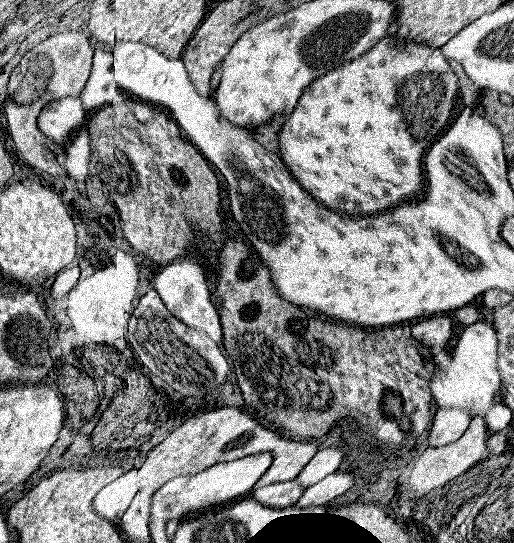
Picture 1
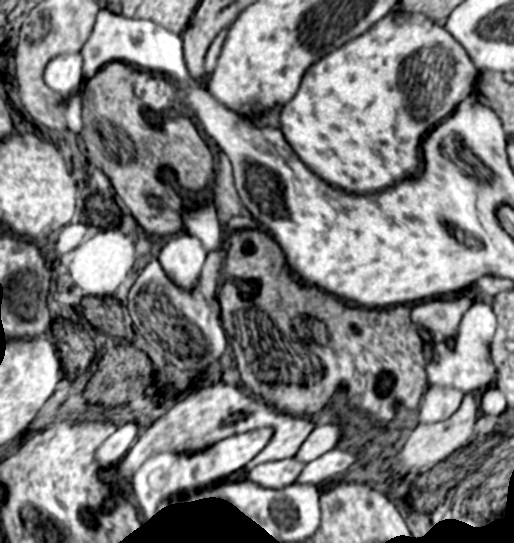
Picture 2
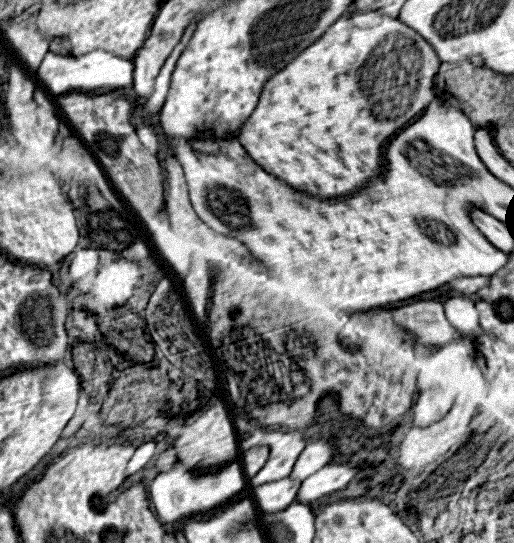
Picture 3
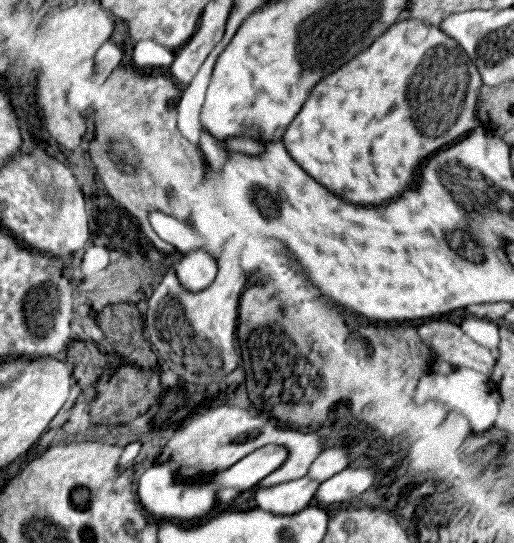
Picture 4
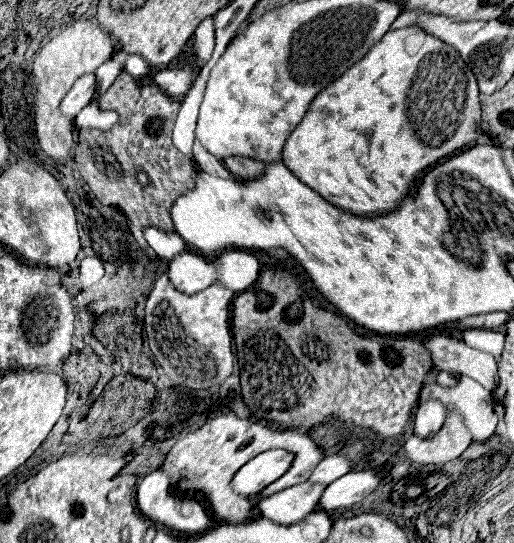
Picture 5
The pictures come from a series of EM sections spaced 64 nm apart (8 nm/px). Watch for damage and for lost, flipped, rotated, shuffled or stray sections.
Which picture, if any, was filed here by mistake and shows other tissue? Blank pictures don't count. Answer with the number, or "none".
none

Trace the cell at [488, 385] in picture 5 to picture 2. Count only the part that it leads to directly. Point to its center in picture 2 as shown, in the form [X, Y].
[442, 318]

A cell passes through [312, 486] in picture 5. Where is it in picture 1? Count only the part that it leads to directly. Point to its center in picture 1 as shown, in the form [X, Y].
[274, 496]

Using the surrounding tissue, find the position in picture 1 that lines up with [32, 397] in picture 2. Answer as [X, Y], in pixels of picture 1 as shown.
[38, 441]

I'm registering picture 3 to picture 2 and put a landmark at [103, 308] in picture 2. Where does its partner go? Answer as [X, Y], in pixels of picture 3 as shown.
[117, 328]

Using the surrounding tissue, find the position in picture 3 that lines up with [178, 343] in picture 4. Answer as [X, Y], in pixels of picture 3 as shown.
[185, 335]

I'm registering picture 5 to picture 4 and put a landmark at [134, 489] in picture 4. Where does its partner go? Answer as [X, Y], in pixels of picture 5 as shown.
[133, 500]

